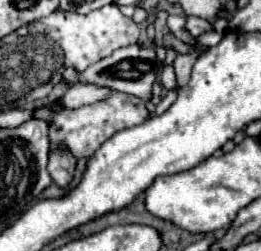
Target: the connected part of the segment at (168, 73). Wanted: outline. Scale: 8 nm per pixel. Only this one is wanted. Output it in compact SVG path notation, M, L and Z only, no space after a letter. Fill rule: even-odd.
M166 64L166 66L164 66L162 76L160 76L160 82L162 82L162 86L164 86L164 88L168 88L168 90L176 88L176 76L174 76L174 68L172 68L170 64Z

